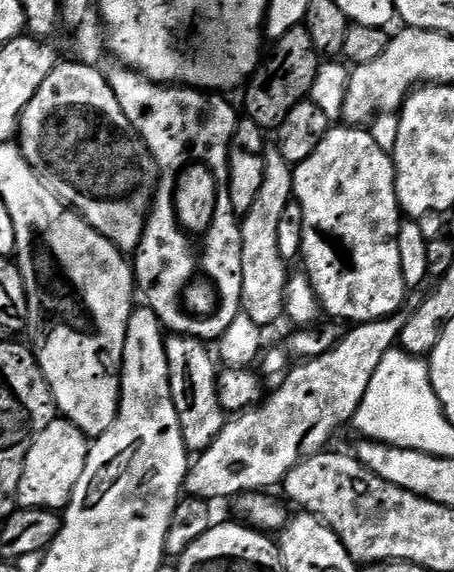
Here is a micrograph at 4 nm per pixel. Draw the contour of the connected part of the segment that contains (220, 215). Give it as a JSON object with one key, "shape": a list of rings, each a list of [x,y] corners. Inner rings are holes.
{"shape":[[[113,65],[105,67],[106,83],[112,88],[116,100],[120,100],[124,116],[128,116],[132,128],[136,128],[150,149],[150,155],[156,160],[160,171],[158,184],[152,191],[150,210],[146,214],[144,236],[132,254],[137,293],[146,294],[145,305],[156,312],[165,331],[216,342],[242,309],[242,228],[239,215],[232,212],[232,199],[228,196],[227,186],[230,141],[238,127],[239,111],[234,111],[222,99],[225,97],[217,93],[203,92],[181,84],[149,82],[128,66]],[[188,163],[201,163],[208,167],[217,182],[216,210],[202,240],[202,268],[205,272],[203,275],[216,291],[218,304],[213,314],[204,317],[190,315],[183,307],[183,294],[195,277],[194,250],[190,247],[191,239],[187,232],[178,225],[174,213],[174,194],[178,177]]]}

